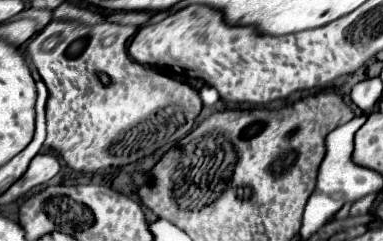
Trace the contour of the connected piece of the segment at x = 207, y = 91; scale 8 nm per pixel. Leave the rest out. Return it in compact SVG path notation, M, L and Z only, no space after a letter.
M203 85L201 91L199 91L199 95L201 95L203 105L213 105L213 103L219 101L219 93L217 93L217 89L211 87L211 85Z

